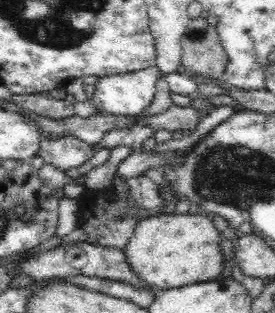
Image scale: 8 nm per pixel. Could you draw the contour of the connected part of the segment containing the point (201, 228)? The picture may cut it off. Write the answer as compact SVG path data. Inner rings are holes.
M161 213L138 222L124 254L132 271L150 288L168 290L184 285L214 281L225 274L228 259L220 249L220 232L206 213Z

